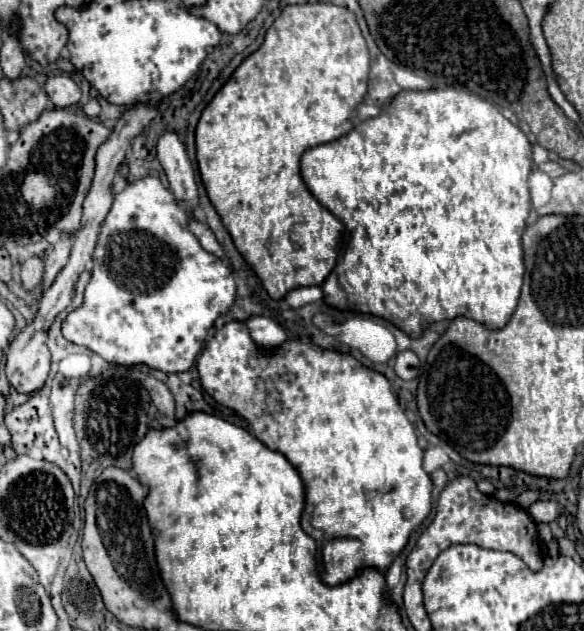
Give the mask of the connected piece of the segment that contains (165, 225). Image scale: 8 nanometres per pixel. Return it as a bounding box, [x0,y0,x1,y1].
[63,178,237,372]

